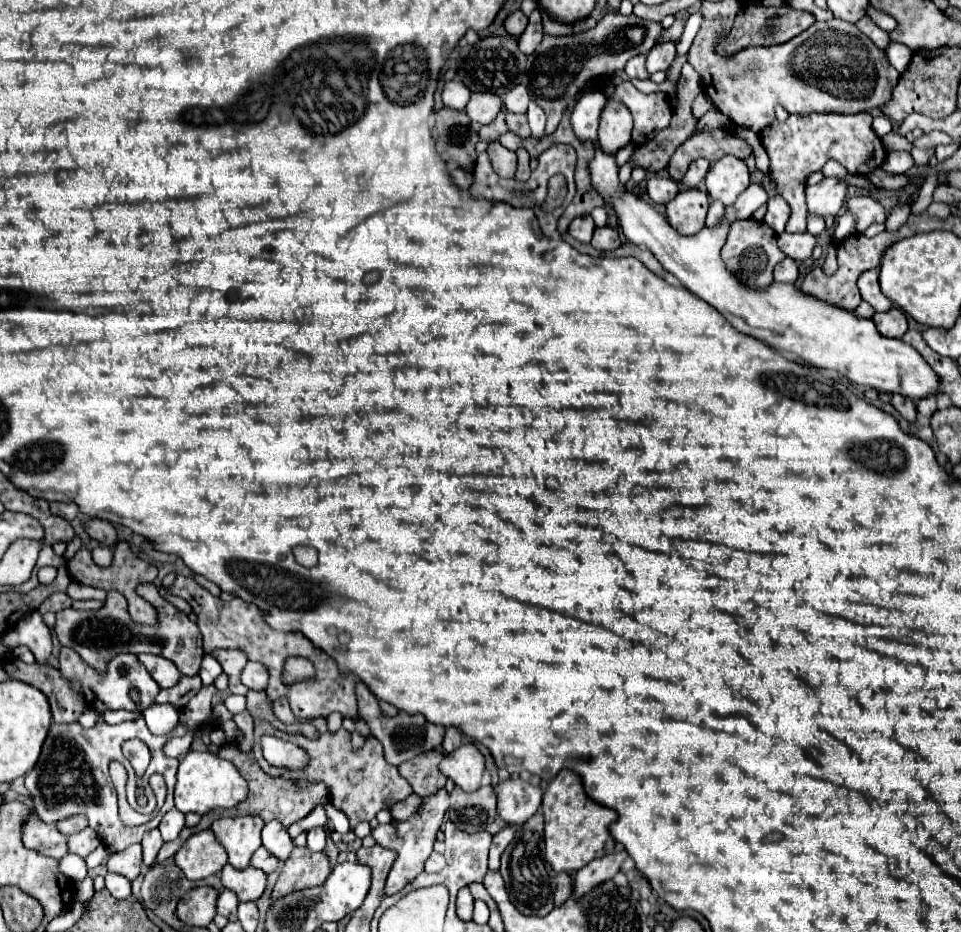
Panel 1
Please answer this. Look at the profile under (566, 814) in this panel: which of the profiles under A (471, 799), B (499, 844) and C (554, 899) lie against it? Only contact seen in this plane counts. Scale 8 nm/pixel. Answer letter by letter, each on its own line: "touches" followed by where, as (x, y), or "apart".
A: apart
B: apart
C: touches (544, 848)

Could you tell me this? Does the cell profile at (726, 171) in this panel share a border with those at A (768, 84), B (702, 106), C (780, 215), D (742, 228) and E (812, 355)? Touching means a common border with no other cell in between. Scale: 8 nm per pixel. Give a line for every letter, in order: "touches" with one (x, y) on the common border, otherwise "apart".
A: apart
B: apart
C: apart
D: apart
E: touches (739, 194)

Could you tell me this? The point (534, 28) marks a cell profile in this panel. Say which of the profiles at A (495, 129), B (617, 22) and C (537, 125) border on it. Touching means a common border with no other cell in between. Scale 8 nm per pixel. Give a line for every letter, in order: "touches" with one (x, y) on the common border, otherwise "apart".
A: apart
B: touches (537, 46)
C: apart

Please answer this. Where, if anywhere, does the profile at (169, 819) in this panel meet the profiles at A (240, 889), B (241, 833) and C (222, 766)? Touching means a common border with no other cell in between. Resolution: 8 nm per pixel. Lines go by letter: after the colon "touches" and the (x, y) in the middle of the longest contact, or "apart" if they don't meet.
A: apart
B: apart
C: touches (179, 810)

